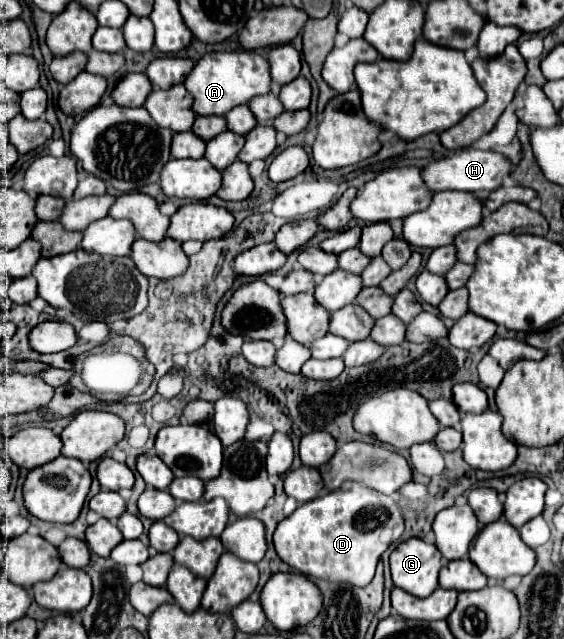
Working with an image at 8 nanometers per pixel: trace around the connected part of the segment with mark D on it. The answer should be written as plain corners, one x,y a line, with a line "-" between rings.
345,482
339,490
319,496
317,500
301,504
291,516
279,522
273,544
279,558
291,568
299,570
309,578
323,578
329,582
345,582
353,586
367,586
373,580
375,566
381,554
403,534
403,514
391,496
379,494
363,484

